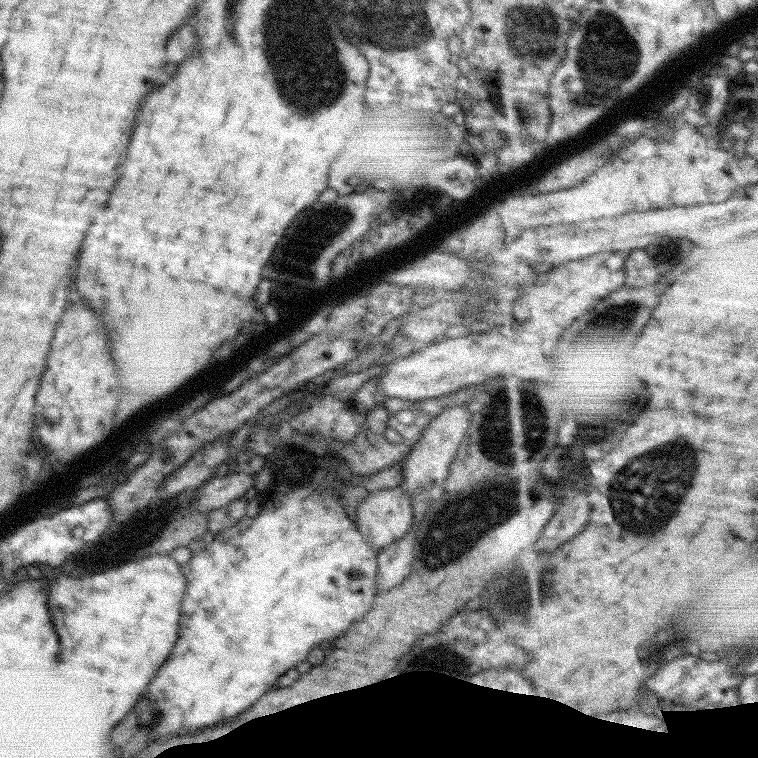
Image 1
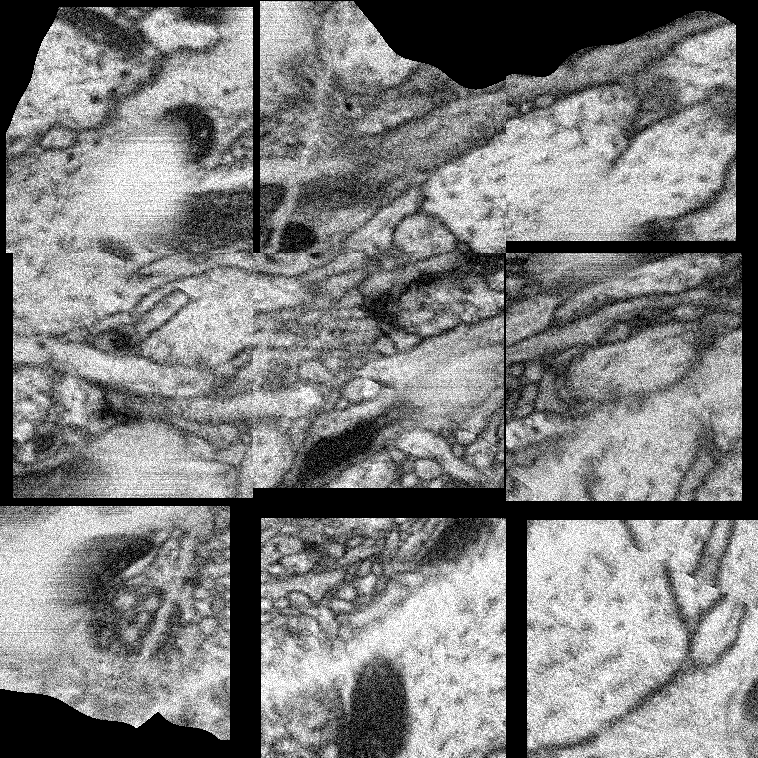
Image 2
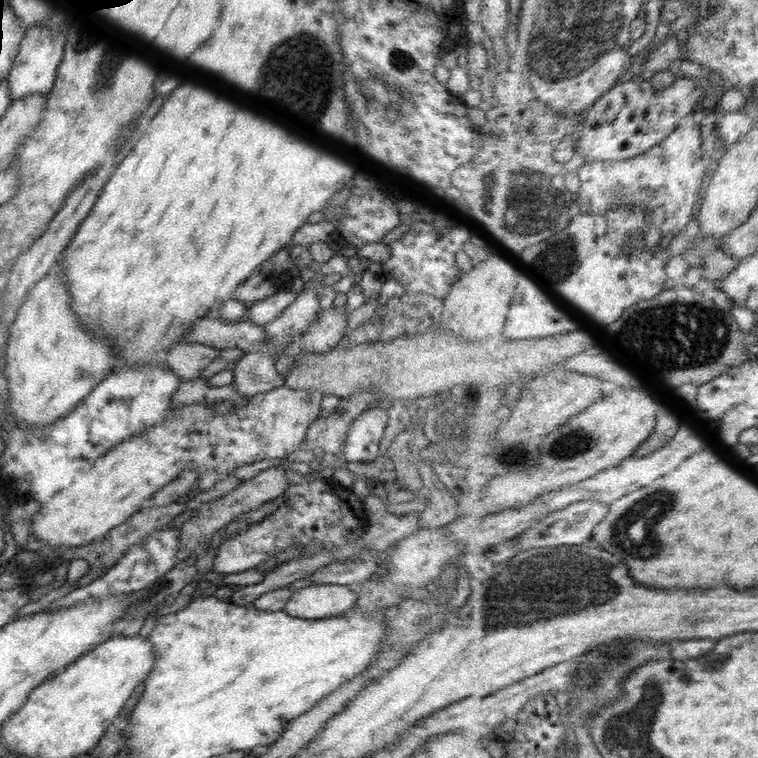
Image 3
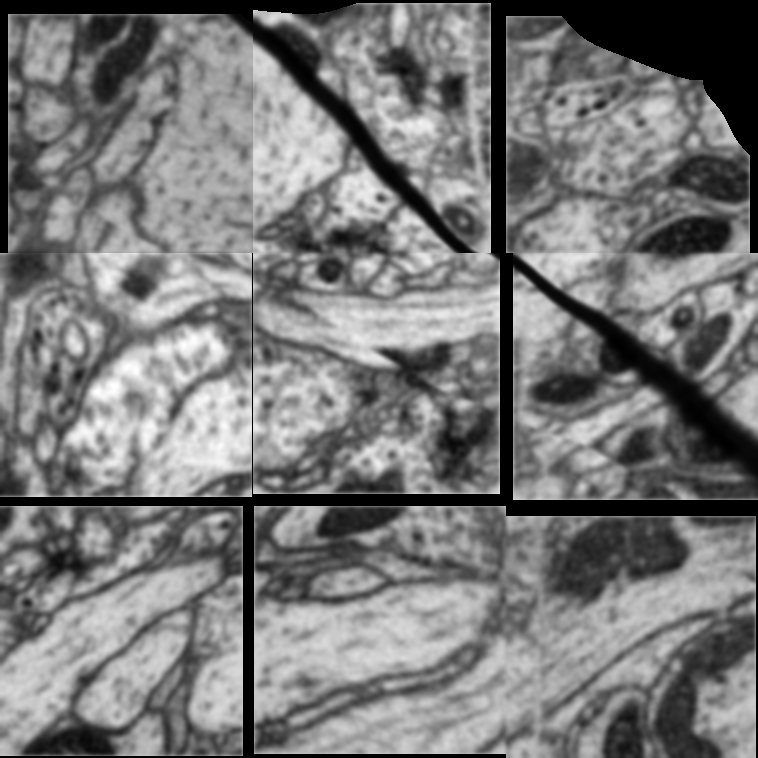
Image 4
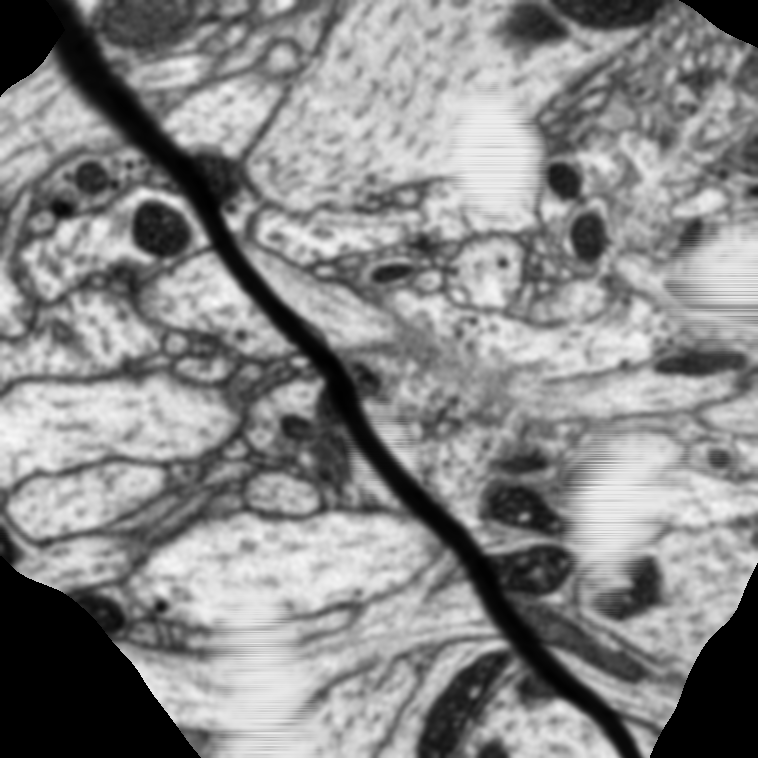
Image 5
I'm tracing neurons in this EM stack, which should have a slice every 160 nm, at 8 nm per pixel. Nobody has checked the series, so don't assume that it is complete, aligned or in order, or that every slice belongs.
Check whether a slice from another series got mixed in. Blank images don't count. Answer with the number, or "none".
none

